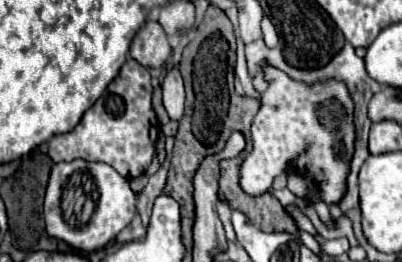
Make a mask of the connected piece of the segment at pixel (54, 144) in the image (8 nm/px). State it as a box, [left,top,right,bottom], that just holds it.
[49,58,159,180]

